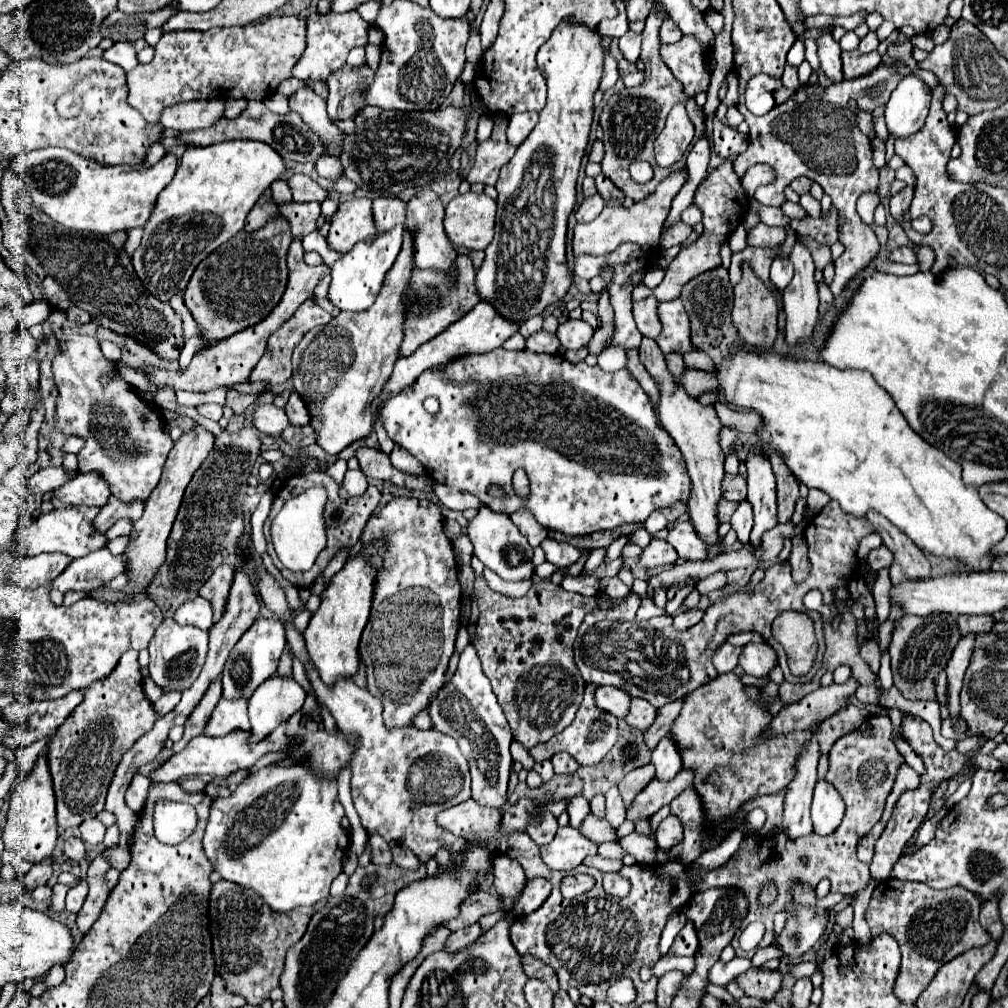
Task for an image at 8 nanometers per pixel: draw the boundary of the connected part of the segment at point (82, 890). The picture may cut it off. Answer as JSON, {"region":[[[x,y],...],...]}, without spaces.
{"region":[[[81,879],[81,881],[79,881],[79,885],[77,885],[77,887],[73,887],[73,889],[67,893],[65,909],[67,909],[69,913],[79,913],[81,905],[83,905],[83,901],[85,901],[85,897],[87,897],[87,891],[89,891],[87,881],[85,881],[85,879]]]}

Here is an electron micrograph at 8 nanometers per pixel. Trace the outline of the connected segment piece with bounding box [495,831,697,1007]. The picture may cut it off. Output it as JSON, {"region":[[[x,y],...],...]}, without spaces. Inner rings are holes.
{"region":[[[525,831],[519,835],[499,835],[499,843],[495,843],[495,851],[517,859],[529,877],[545,877],[553,883],[553,891],[549,899],[531,915],[521,915],[515,919],[511,927],[511,943],[519,951],[519,955],[535,955],[551,965],[559,977],[561,989],[569,991],[571,987],[579,989],[581,995],[591,1001],[605,1001],[605,991],[609,983],[631,977],[637,989],[637,1007],[645,1001],[655,1001],[655,985],[651,981],[643,983],[639,979],[639,969],[643,965],[653,967],[661,953],[657,949],[661,931],[667,923],[667,917],[673,913],[673,907],[685,905],[693,893],[697,893],[697,885],[691,879],[691,871],[687,865],[681,867],[679,861],[669,861],[663,865],[643,865],[635,863],[631,867],[621,867],[621,875],[629,879],[631,891],[623,899],[611,899],[601,885],[601,871],[579,865],[577,871],[587,871],[587,875],[595,877],[595,887],[581,897],[563,899],[559,891],[559,871],[549,869],[539,855],[539,847]],[[679,889],[685,889],[685,899],[679,895]]]}

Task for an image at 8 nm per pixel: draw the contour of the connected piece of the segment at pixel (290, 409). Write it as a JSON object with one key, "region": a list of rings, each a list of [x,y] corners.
{"region":[[[295,391],[289,397],[289,403],[285,407],[285,413],[287,413],[291,425],[307,425],[309,423],[309,411],[307,411],[303,399]]]}

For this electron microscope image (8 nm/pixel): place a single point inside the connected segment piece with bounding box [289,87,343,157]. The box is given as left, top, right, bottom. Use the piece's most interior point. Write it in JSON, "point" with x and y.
{"point":[311,107]}

